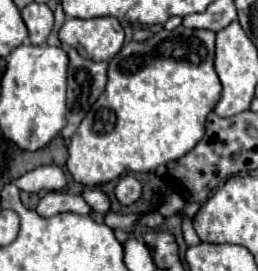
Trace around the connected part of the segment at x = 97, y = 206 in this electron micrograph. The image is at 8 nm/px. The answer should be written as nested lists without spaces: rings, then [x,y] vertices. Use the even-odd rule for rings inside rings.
[[[93,188],[93,190],[83,192],[83,200],[91,206],[91,218],[95,218],[97,222],[103,222],[105,214],[109,210],[109,196],[105,192],[101,192],[99,188]]]

